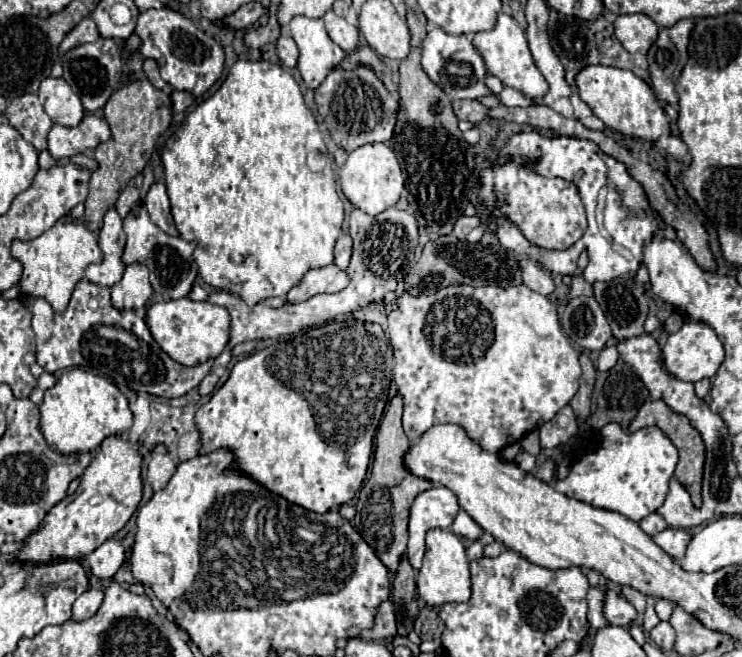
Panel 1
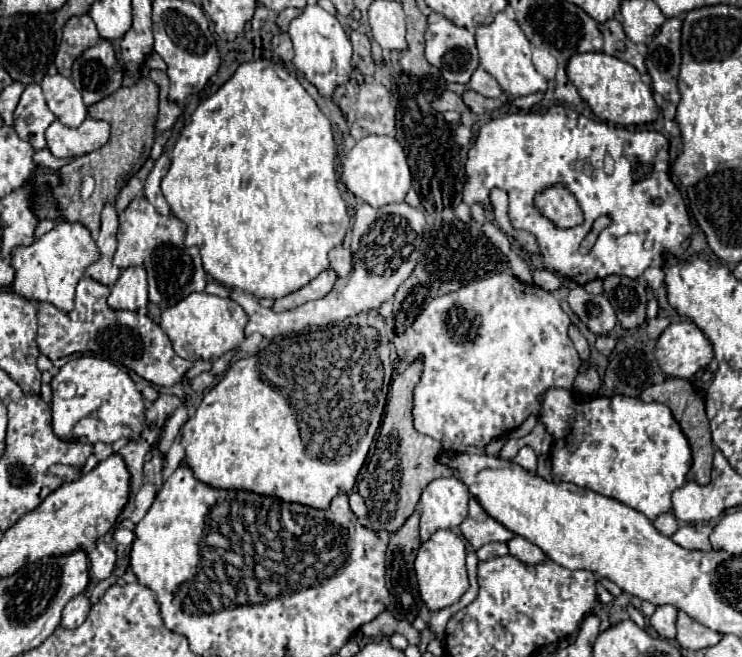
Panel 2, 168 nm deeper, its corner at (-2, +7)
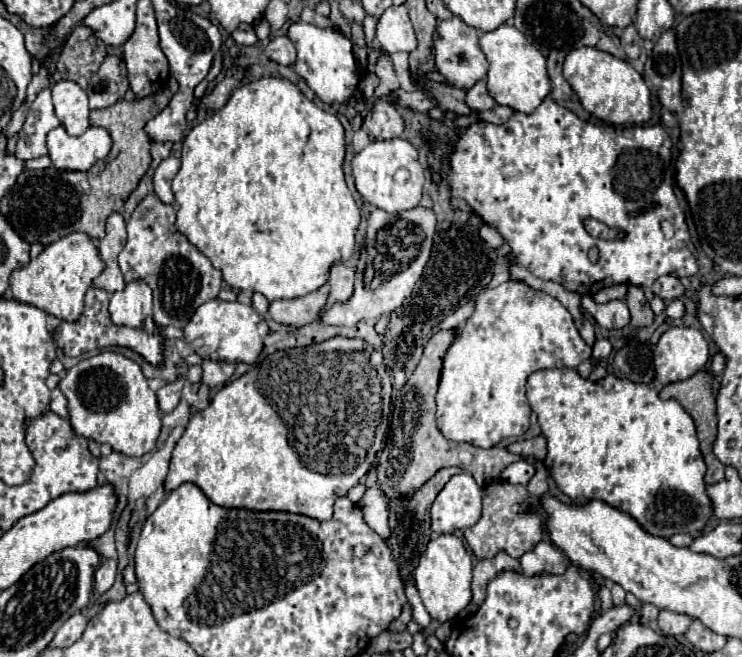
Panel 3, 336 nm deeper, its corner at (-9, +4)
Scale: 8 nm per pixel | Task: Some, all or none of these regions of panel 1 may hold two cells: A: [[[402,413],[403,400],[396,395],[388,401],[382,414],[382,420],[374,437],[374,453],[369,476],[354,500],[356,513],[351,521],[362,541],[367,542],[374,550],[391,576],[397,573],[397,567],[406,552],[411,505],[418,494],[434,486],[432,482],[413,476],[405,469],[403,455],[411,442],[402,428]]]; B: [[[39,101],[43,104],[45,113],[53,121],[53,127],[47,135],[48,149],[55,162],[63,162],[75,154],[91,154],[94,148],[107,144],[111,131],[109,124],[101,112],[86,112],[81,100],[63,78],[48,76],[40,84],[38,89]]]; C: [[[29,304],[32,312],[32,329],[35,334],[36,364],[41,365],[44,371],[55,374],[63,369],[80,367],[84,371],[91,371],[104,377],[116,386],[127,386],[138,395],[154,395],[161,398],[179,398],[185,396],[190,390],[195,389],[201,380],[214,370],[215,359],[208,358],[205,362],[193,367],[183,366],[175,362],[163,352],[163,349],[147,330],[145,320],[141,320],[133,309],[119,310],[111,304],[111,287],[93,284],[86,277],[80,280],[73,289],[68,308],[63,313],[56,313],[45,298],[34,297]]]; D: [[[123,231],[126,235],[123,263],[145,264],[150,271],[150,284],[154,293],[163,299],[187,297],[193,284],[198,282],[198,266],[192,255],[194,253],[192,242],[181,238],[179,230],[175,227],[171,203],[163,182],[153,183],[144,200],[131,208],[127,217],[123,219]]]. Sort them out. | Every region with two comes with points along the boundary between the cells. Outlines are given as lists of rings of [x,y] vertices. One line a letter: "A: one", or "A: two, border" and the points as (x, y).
A: one
B: two, border (86, 112), (76, 125), (68, 126), (53, 123)
C: one
D: two, border (142, 201), (141, 203), (147, 210), (150, 219), (156, 225), (167, 233), (179, 237)

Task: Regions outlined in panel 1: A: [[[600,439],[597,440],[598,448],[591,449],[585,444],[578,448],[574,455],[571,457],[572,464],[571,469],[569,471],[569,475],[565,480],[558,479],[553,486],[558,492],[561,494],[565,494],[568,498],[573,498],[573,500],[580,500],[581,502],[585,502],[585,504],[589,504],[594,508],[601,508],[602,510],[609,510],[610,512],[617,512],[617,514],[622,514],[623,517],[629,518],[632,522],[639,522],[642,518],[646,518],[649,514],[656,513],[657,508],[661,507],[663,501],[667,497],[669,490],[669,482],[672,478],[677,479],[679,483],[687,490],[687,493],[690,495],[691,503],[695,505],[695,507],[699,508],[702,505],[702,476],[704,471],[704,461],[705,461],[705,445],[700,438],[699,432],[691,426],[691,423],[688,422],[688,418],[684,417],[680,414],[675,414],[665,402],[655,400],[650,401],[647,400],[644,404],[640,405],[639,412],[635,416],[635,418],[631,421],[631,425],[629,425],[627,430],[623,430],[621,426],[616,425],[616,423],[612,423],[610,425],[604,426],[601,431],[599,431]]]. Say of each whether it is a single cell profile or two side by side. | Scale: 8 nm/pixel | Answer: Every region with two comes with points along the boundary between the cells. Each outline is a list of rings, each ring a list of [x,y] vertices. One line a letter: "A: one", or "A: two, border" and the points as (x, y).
A: two, border (627, 430), (634, 432), (642, 427), (655, 425), (668, 437), (677, 450), (673, 477)

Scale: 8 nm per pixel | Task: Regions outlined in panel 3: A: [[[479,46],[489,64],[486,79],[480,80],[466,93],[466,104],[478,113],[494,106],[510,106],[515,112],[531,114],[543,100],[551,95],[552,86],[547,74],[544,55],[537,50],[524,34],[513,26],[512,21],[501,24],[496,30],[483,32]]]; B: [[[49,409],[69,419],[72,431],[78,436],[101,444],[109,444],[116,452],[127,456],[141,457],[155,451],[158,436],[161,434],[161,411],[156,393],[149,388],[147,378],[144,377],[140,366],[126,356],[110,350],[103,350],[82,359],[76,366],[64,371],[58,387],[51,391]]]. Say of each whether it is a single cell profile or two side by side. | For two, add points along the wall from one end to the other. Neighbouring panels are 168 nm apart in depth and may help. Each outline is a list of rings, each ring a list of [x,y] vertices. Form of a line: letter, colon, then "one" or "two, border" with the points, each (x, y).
A: two, border (485, 79), (487, 92), (493, 98), (496, 105)
B: two, border (58, 386), (66, 400), (69, 418)

